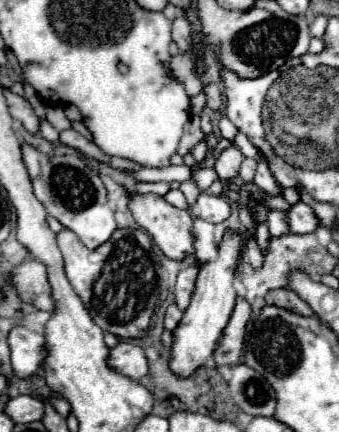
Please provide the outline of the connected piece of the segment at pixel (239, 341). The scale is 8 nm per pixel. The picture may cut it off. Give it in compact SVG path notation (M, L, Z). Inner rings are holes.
M236 298L236 308L232 312L232 318L228 326L222 330L222 336L214 350L214 360L218 366L238 364L244 348L244 334L246 334L246 322L250 318L250 312L252 312L250 304L244 298Z

